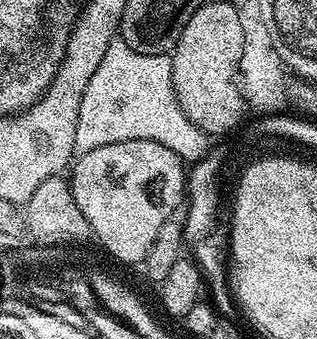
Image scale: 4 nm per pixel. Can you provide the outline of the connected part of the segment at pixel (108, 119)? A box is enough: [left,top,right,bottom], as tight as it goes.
[75,37,210,161]

